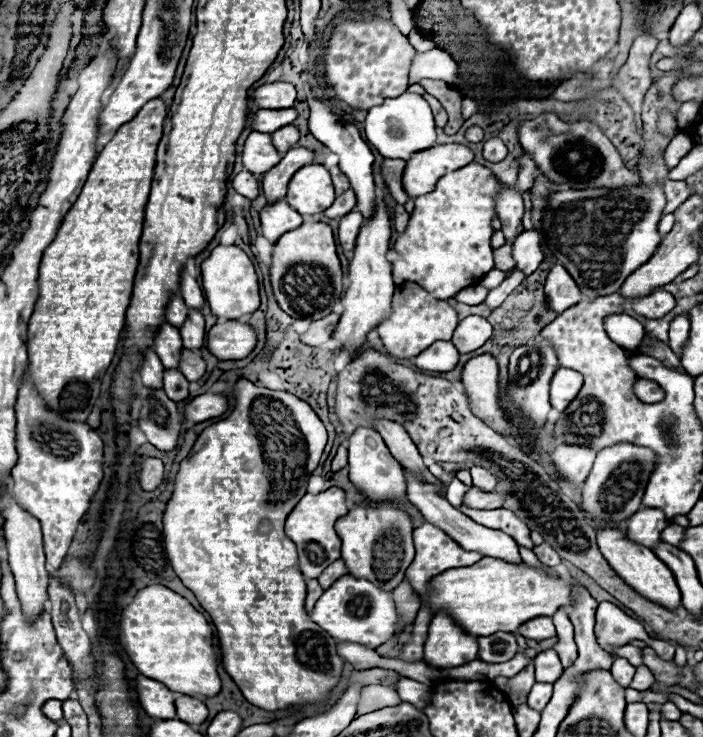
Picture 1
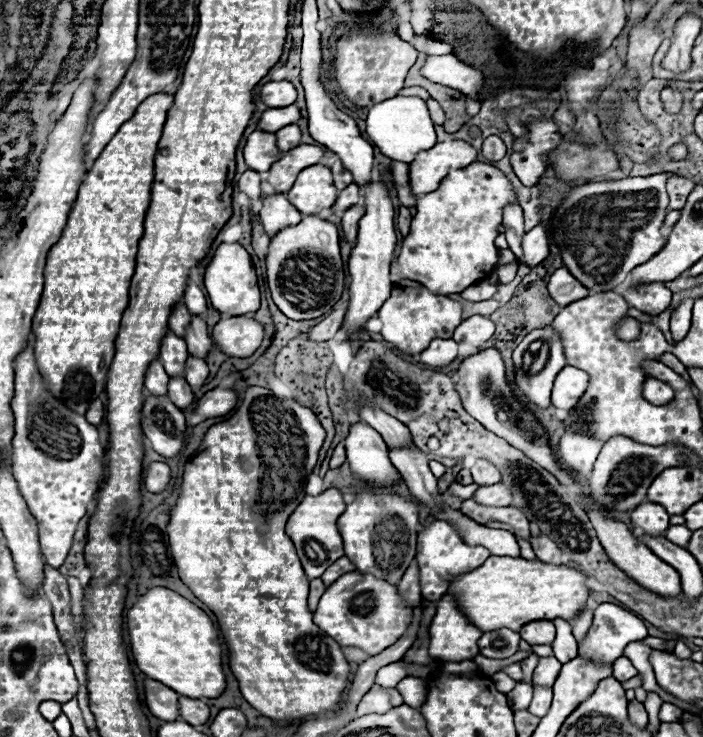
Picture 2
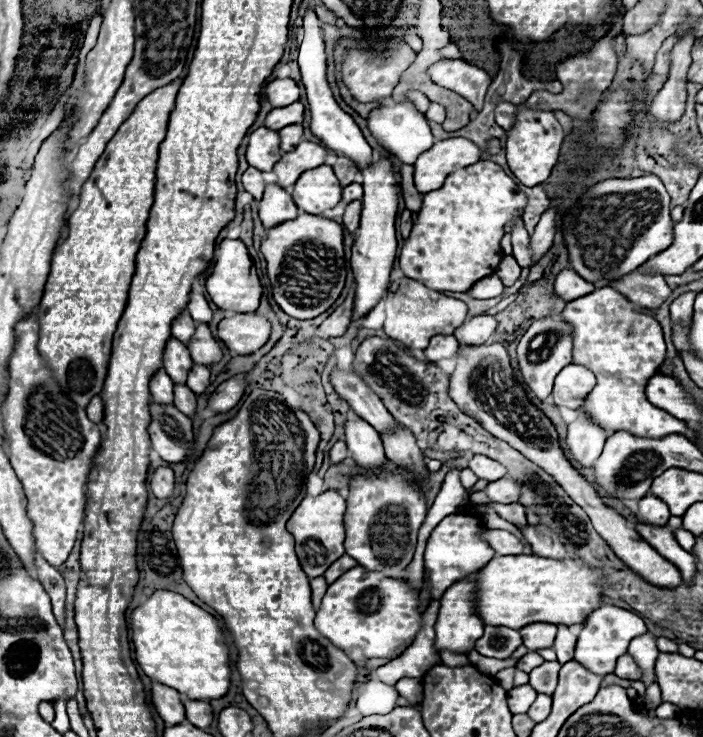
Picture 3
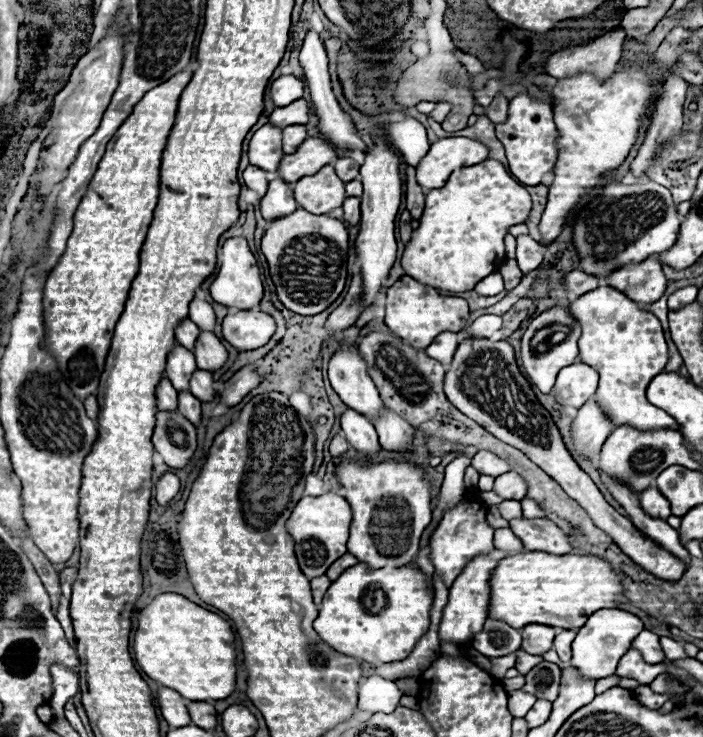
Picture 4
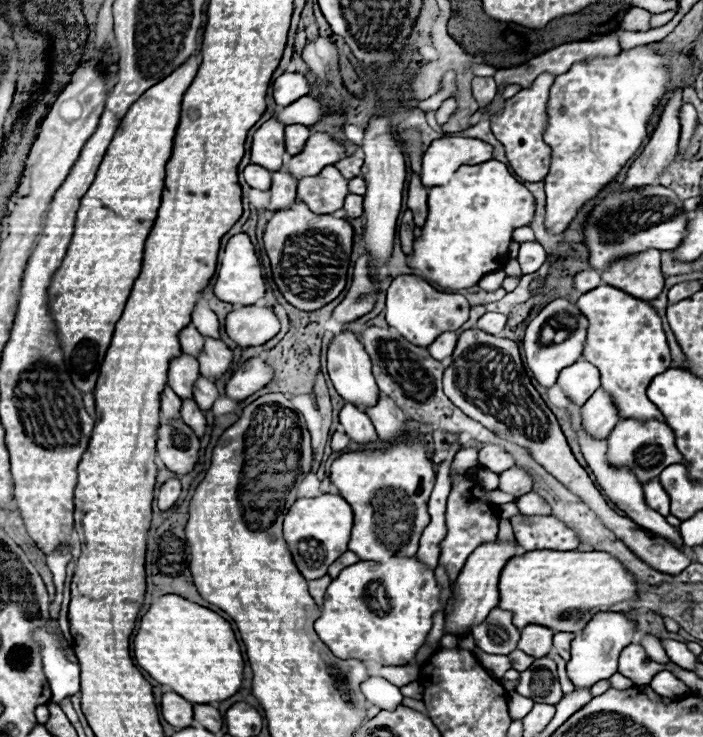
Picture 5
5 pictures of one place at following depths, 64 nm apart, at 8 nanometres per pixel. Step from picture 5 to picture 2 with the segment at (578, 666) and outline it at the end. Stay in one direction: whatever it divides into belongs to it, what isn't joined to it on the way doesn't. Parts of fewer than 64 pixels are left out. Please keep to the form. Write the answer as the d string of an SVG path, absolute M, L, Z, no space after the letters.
M600 604L596 610L594 610L594 620L592 620L592 626L584 638L584 642L578 646L578 656L584 656L592 662L598 662L598 664L608 664L612 666L616 658L622 656L624 648L628 646L628 642L634 642L634 640L644 640L648 636L646 632L646 626L644 626L644 620L640 620L638 616L634 616L632 612L616 606L616 604Z

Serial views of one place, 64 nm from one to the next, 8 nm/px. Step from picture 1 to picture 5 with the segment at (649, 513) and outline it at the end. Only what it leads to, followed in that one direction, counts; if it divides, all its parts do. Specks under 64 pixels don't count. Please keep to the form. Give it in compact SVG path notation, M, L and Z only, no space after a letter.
M650 480L644 484L644 496L646 496L646 504L650 508L654 508L656 512L660 512L662 516L670 514L670 500L668 494L664 492L664 488L660 486L658 480Z

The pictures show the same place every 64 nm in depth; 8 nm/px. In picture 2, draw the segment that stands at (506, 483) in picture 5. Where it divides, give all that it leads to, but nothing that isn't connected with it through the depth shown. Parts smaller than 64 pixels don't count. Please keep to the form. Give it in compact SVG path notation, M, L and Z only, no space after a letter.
M502 482L492 486L480 486L474 494L474 500L484 506L508 506L512 502L512 490Z

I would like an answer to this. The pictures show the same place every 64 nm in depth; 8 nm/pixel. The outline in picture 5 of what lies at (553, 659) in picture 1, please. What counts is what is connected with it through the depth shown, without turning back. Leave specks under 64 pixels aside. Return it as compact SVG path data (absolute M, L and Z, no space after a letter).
M544 656L536 660L528 670L520 672L516 692L540 704L558 704L562 700L562 690L558 682L556 662Z

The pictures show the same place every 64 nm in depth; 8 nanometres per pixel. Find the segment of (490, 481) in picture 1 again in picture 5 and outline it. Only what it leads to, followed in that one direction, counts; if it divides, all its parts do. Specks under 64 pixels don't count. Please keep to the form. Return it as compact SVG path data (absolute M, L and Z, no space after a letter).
M488 444L480 450L478 454L478 464L482 468L488 468L496 474L508 470L514 466L514 456L510 452L506 452L502 446L496 446L496 444Z

